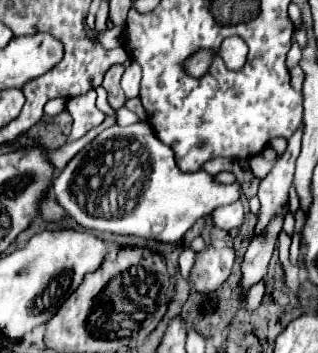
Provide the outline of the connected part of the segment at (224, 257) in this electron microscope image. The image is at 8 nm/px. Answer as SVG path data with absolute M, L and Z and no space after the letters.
M207 244L207 250L197 254L197 264L189 282L199 292L213 292L231 274L233 260L235 252L231 248L215 248L213 244Z

